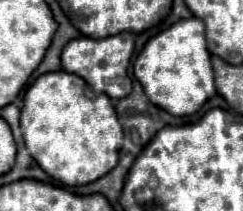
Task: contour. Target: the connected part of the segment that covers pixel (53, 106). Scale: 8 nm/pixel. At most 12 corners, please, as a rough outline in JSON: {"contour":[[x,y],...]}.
{"contour":[[42,74],[20,126],[30,156],[66,186],[118,164],[106,94]]}

